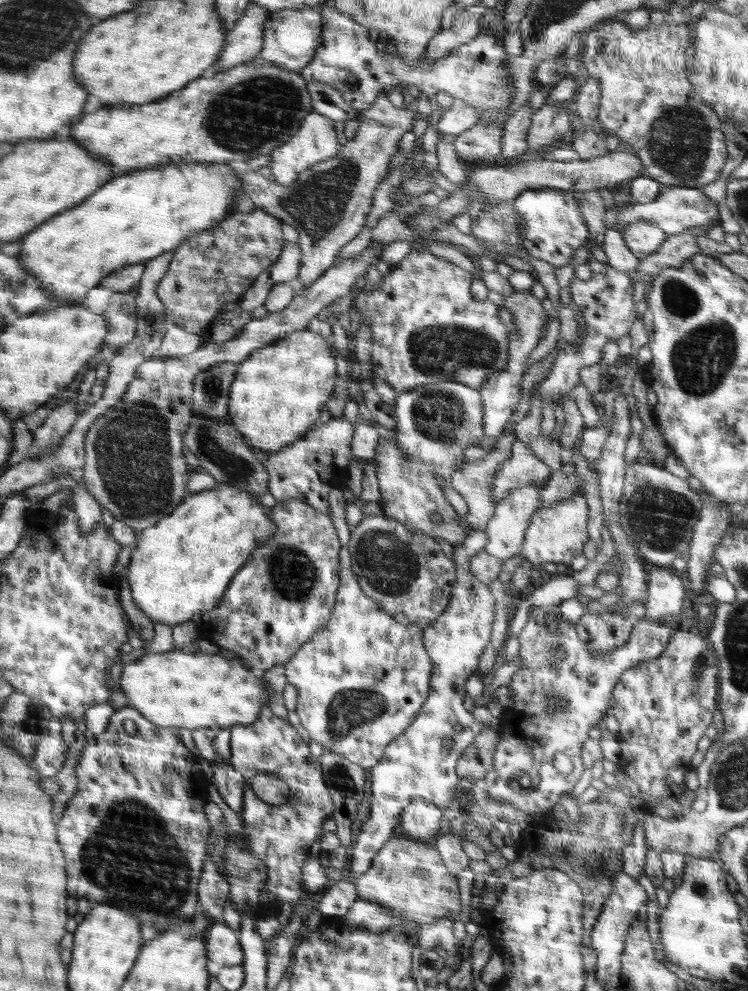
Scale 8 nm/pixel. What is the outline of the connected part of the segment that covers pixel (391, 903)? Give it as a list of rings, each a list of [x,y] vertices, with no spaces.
[[[391,836],[376,854],[370,868],[356,880],[357,896],[367,901],[378,901],[382,909],[394,911],[402,919],[426,928],[449,913],[452,924],[454,916],[462,909],[456,875],[448,872],[436,848],[408,838]]]

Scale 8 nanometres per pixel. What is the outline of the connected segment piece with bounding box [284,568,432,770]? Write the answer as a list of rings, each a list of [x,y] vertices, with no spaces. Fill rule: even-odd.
[[[341,568],[339,577],[340,586],[335,596],[335,605],[333,606],[332,614],[330,614],[328,624],[325,625],[322,632],[312,635],[312,638],[310,638],[306,644],[302,644],[302,646],[296,650],[290,657],[290,660],[284,665],[284,670],[288,684],[292,684],[297,690],[298,704],[296,705],[295,711],[300,717],[302,727],[308,731],[310,741],[319,743],[323,746],[325,751],[329,751],[334,755],[340,755],[345,760],[350,760],[350,762],[356,764],[360,769],[370,770],[380,761],[380,758],[383,756],[384,748],[387,748],[387,745],[391,744],[394,738],[397,738],[408,729],[408,726],[413,722],[413,719],[420,711],[422,704],[426,701],[430,690],[432,662],[423,645],[422,634],[418,626],[396,622],[374,599],[362,592],[358,584],[358,577],[351,568]]]

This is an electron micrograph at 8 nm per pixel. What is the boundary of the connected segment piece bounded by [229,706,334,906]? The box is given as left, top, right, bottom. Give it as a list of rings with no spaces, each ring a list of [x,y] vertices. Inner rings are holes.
[[[266,707],[261,709],[259,720],[256,723],[242,725],[238,724],[231,728],[231,756],[229,764],[246,779],[244,793],[244,806],[242,808],[242,822],[244,835],[247,836],[248,850],[254,857],[262,859],[267,868],[267,879],[260,889],[266,891],[278,902],[286,901],[295,906],[302,893],[302,871],[301,868],[312,854],[318,838],[322,834],[322,824],[333,818],[334,805],[332,797],[324,784],[321,766],[309,752],[309,746],[301,739],[298,732],[291,726],[288,719],[278,718]],[[258,774],[274,775],[282,780],[290,789],[290,796],[282,805],[271,805],[258,798],[254,791],[250,790],[248,779]]]

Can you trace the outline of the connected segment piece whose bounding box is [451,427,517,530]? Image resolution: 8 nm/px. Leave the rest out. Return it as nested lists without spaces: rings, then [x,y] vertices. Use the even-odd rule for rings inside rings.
[[[508,427],[500,435],[500,442],[498,447],[490,454],[484,454],[484,456],[478,462],[470,462],[466,464],[462,470],[456,470],[452,474],[451,485],[454,490],[457,490],[458,494],[464,498],[468,505],[468,516],[459,516],[460,523],[468,523],[470,527],[475,530],[485,530],[486,525],[492,519],[495,514],[495,507],[497,506],[496,499],[492,497],[492,482],[494,482],[494,476],[498,472],[498,466],[502,462],[506,462],[512,454],[512,444],[516,442],[516,435],[514,428]]]

